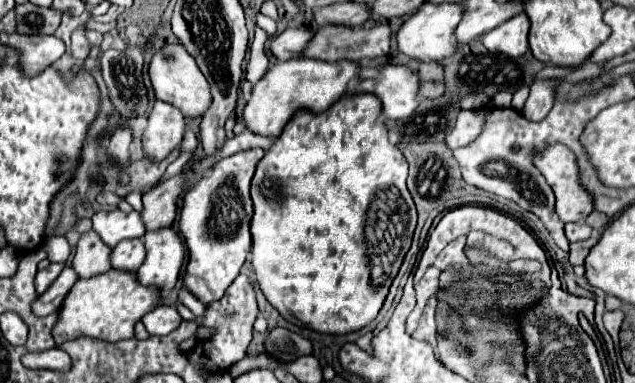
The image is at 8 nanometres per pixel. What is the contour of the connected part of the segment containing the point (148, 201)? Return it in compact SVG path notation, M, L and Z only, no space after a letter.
M183 173L163 181L161 185L155 185L143 193L143 221L147 225L147 231L167 227L175 221L177 215L177 201L183 193L187 177Z

